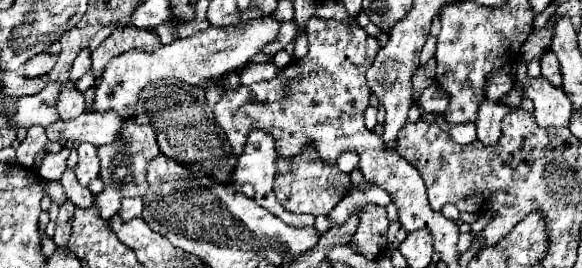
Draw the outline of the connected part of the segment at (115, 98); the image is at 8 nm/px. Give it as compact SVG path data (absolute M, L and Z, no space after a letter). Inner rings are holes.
M264 16L256 22L248 22L248 26L238 28L214 28L210 26L204 32L196 32L188 38L174 40L170 44L162 44L158 50L128 50L128 54L120 54L114 58L106 70L102 72L98 84L96 84L96 98L94 98L94 110L116 110L122 118L130 118L136 110L136 100L140 90L162 78L174 78L186 84L200 84L208 78L218 78L226 72L238 70L244 66L256 52L264 50L268 42L276 38L280 30L280 20L274 16Z

